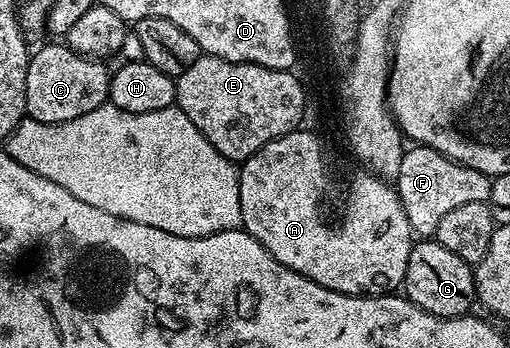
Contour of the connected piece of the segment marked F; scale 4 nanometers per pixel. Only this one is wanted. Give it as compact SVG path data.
M415 144L407 148L400 163L396 188L400 203L404 207L404 215L408 215L411 234L422 239L433 238L436 227L440 227L440 219L444 219L448 211L453 211L463 203L489 202L491 180L488 175L472 167L449 161L427 145Z

